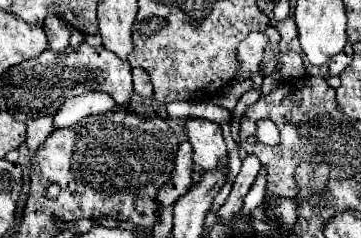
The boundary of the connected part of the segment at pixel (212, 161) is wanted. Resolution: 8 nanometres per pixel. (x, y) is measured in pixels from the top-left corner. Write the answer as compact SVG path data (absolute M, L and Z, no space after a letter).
M190 119L186 123L186 133L194 147L194 163L204 171L218 169L228 155L222 127L208 119Z

